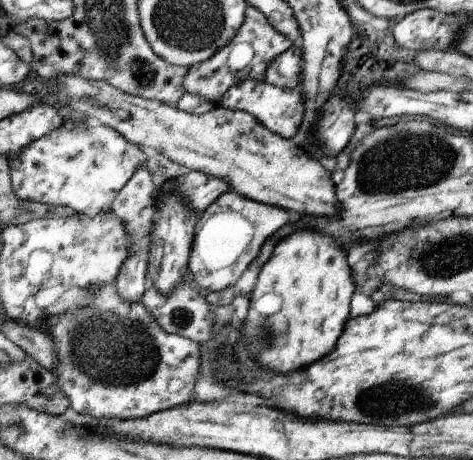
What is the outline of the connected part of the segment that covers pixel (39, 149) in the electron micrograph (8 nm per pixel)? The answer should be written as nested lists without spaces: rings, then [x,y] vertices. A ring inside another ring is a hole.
[[[110,127],[55,128],[36,139],[12,161],[11,183],[19,199],[68,206],[92,218],[107,214],[116,195],[144,167],[148,156]]]

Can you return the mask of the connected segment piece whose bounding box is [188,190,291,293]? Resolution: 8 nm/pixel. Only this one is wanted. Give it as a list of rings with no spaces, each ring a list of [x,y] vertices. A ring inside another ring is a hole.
[[[228,190],[220,195],[206,211],[198,216],[198,222],[196,223],[196,236],[190,254],[190,267],[188,267],[195,281],[195,286],[204,293],[234,286],[240,280],[240,276],[244,274],[244,270],[250,266],[250,262],[257,258],[264,242],[271,235],[274,235],[280,227],[291,222],[290,213],[286,209],[240,196],[234,190]]]

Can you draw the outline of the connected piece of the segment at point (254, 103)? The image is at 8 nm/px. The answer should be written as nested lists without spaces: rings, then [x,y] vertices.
[[[245,80],[238,83],[227,94],[222,96],[216,106],[224,107],[233,111],[246,111],[252,113],[263,125],[267,125],[273,133],[292,139],[302,126],[305,106],[304,96],[297,88],[287,89],[271,85],[264,81]]]

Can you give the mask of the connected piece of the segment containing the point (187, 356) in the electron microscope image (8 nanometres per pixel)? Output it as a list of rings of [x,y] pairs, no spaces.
[[[114,285],[102,286],[98,292],[99,293],[95,300],[87,307],[78,309],[73,313],[54,315],[52,318],[47,320],[47,324],[44,326],[44,328],[46,328],[45,332],[48,332],[48,334],[53,338],[57,348],[57,362],[55,363],[55,370],[50,372],[54,373],[57,385],[63,389],[64,394],[68,396],[71,407],[80,414],[89,414],[90,417],[97,419],[112,418],[126,420],[141,419],[154,415],[155,412],[172,408],[172,406],[187,405],[190,403],[192,392],[194,392],[194,384],[196,384],[196,376],[198,376],[198,370],[200,370],[201,343],[198,341],[192,342],[192,339],[182,340],[180,335],[166,334],[164,329],[160,327],[160,324],[156,322],[155,318],[147,310],[146,306],[144,306],[141,302],[129,303],[128,301],[124,301],[123,298],[119,296],[118,291],[114,289]]]

